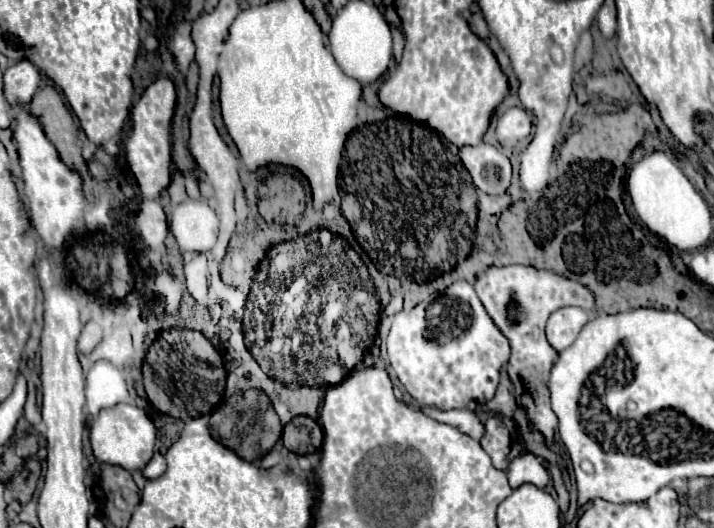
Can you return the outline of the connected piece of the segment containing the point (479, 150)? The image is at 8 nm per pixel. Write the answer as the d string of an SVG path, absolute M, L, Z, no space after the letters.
M480 143L474 147L462 147L458 155L478 189L488 195L506 193L512 179L512 163L498 147Z

